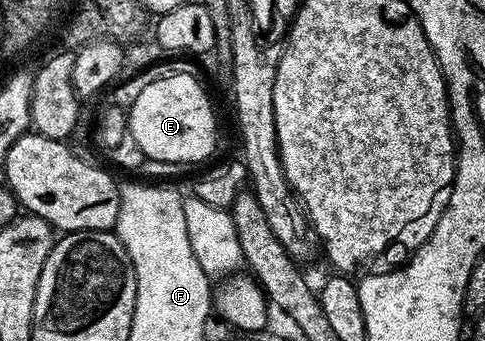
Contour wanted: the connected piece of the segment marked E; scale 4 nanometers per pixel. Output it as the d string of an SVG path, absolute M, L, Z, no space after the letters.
M169 74L166 78L156 80L152 84L148 84L148 88L144 88L144 92L140 92L140 96L136 96L136 100L129 103L130 110L130 126L128 132L135 138L136 144L139 145L142 152L150 162L202 162L205 158L210 158L214 154L214 145L218 142L218 122L214 119L214 106L210 103L210 98L206 95L206 90L197 82L194 74Z

